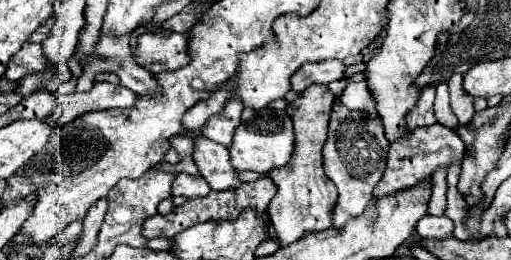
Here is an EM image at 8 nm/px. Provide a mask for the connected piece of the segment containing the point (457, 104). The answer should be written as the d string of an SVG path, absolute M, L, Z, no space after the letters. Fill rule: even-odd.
M459 74L451 76L449 78L449 92L451 92L451 108L457 114L459 124L465 126L475 116L475 108L473 108L473 98L469 98L469 96L463 94L461 80L463 80L463 76L459 76Z

